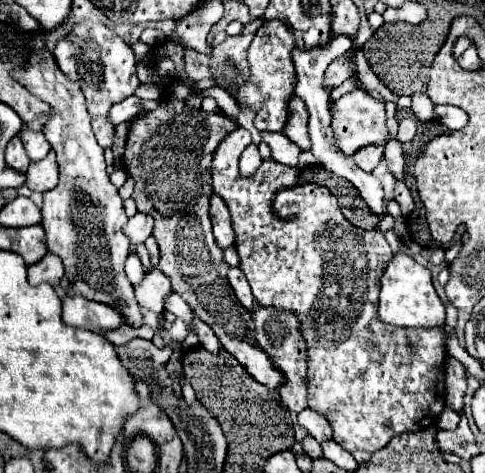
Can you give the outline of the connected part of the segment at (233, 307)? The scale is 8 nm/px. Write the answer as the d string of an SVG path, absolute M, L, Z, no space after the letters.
M161 97L159 103L161 105L155 111L133 119L123 155L123 165L135 179L133 199L137 211L155 219L153 237L161 251L157 267L171 279L173 291L179 293L193 313L215 331L221 345L247 369L247 373L261 385L277 391L287 379L259 347L251 311L235 299L227 281L229 265L211 233L211 159L217 145L237 129L237 121L225 113L187 109L183 101L169 97Z

